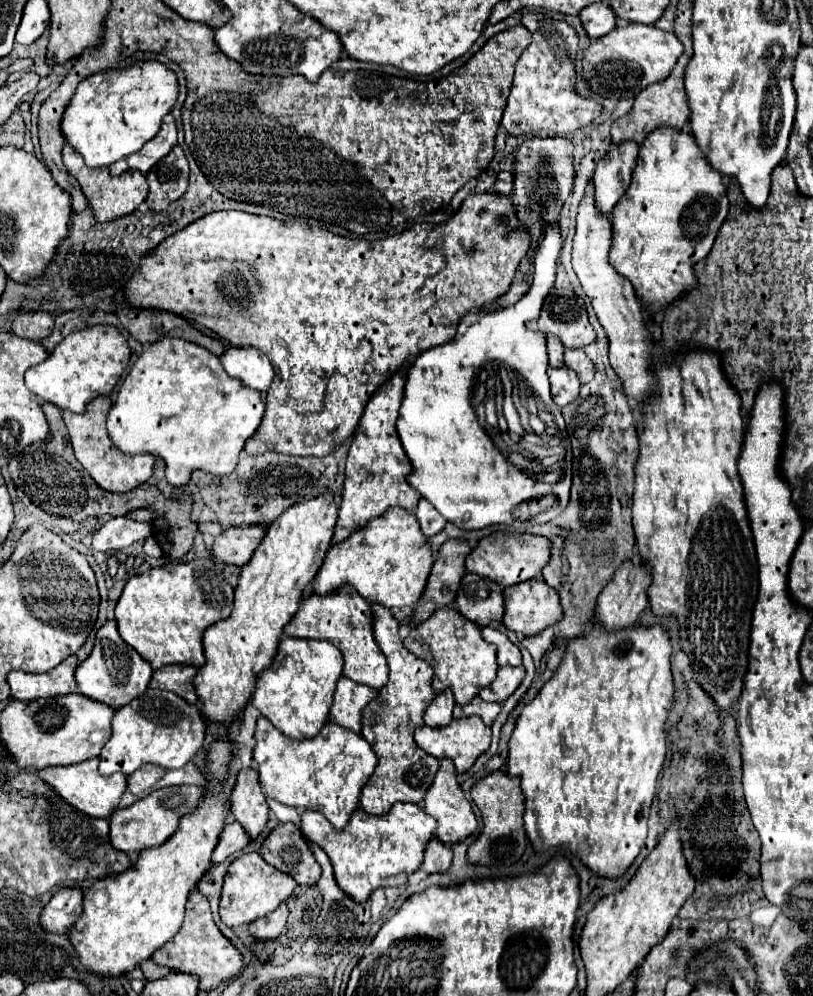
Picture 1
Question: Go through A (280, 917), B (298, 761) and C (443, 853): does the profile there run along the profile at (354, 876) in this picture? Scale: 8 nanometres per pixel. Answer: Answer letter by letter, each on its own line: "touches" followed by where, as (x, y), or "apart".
A: apart
B: touches (328, 819)
C: touches (423, 852)

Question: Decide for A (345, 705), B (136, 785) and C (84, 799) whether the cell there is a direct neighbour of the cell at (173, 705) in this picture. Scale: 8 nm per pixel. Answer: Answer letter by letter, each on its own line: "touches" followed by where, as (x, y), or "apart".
A: apart
B: touches (146, 764)
C: touches (111, 773)

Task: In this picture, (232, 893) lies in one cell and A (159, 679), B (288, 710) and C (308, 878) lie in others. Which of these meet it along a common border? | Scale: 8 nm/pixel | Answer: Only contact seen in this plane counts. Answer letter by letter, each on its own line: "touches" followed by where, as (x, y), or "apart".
A: apart
B: apart
C: touches (276, 868)

